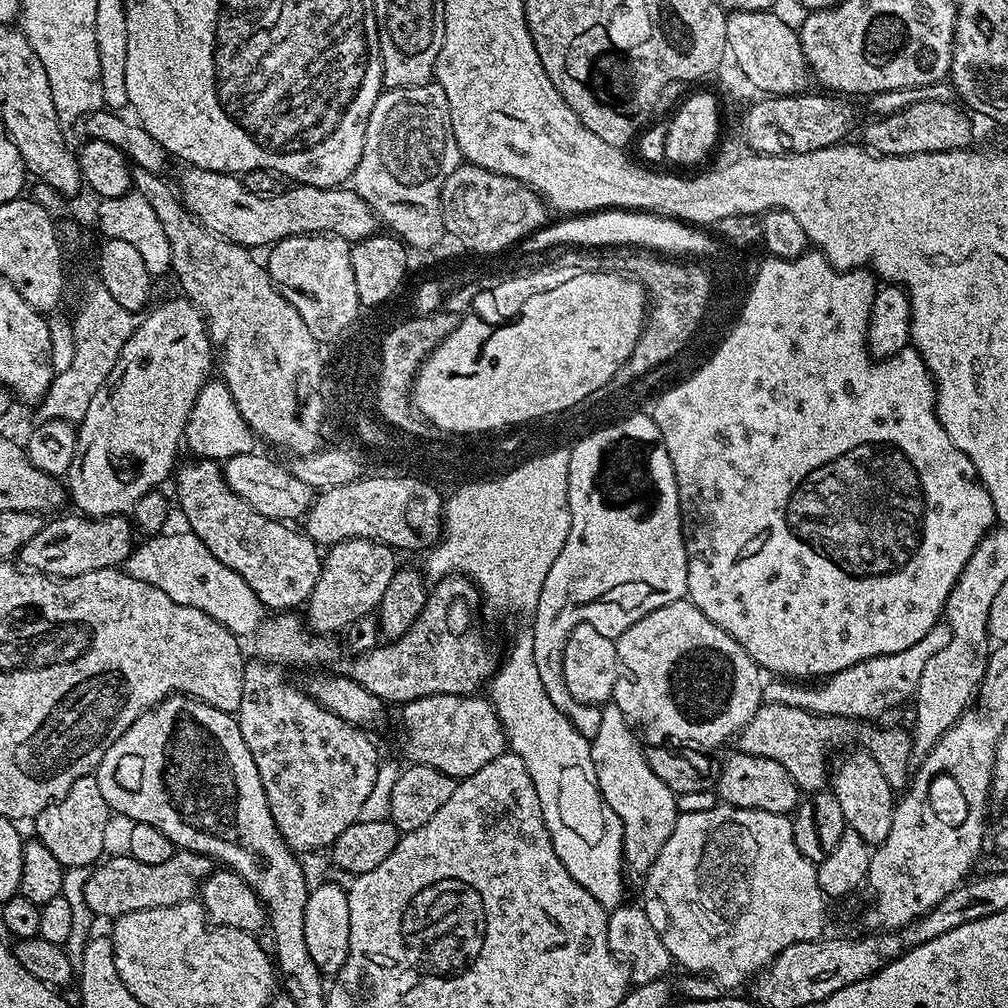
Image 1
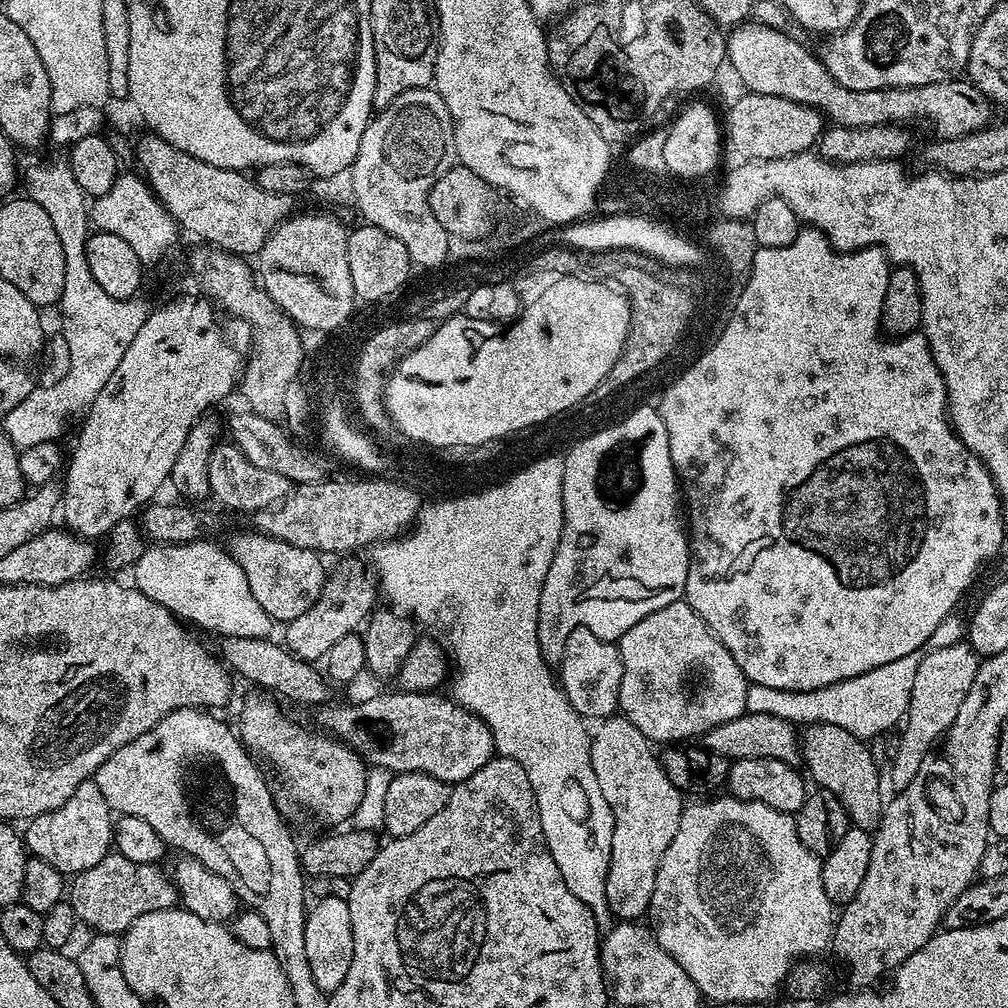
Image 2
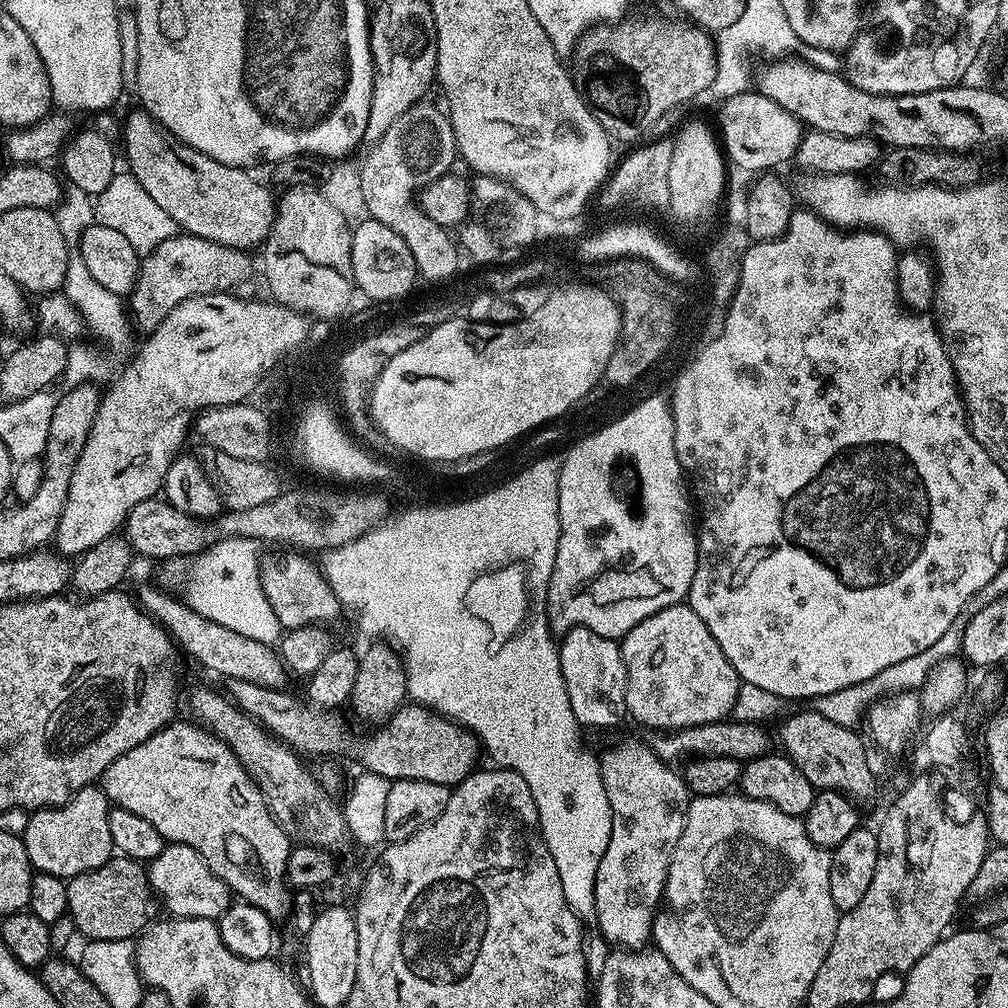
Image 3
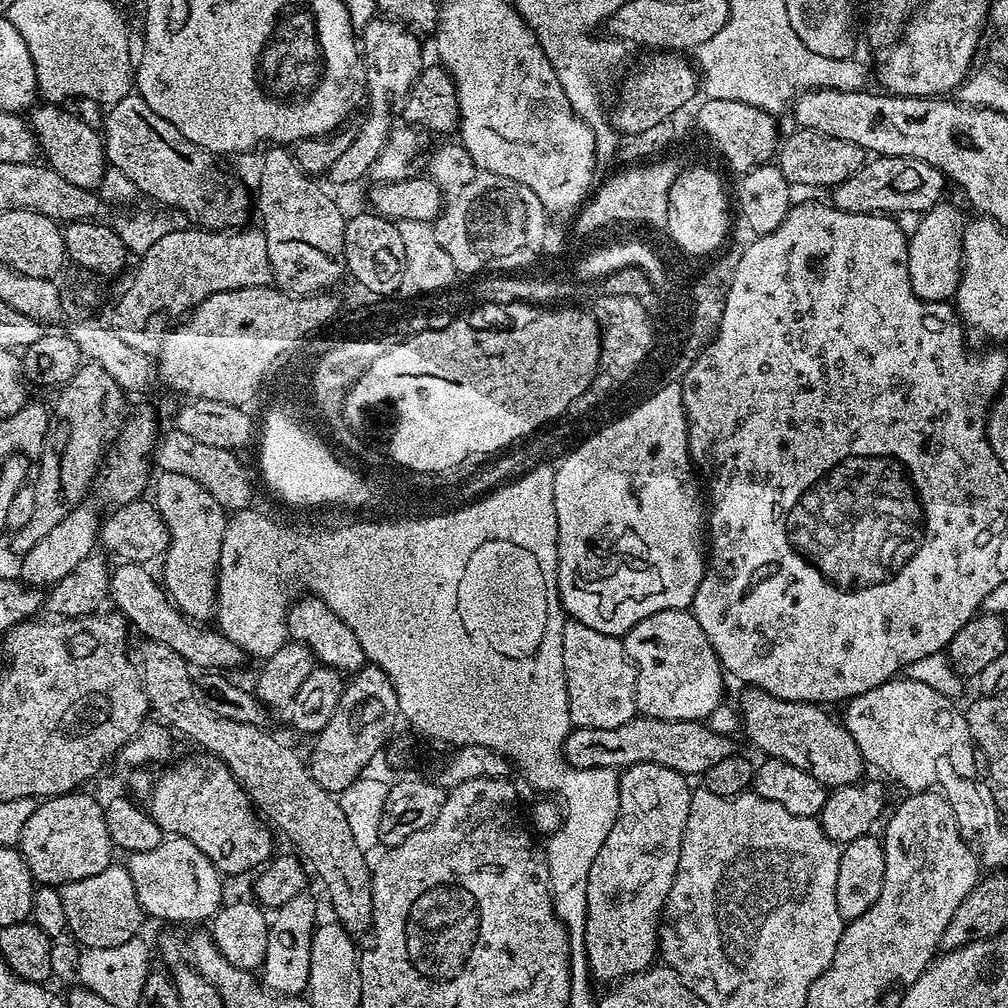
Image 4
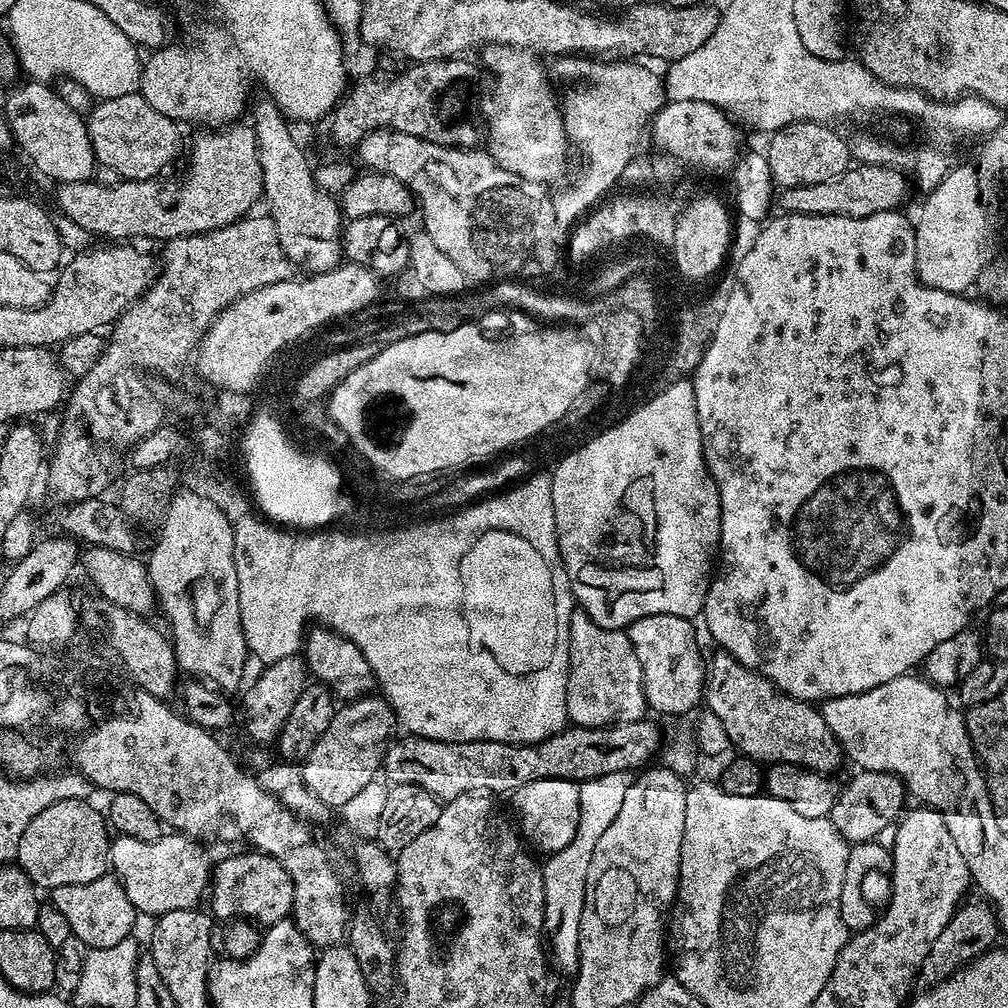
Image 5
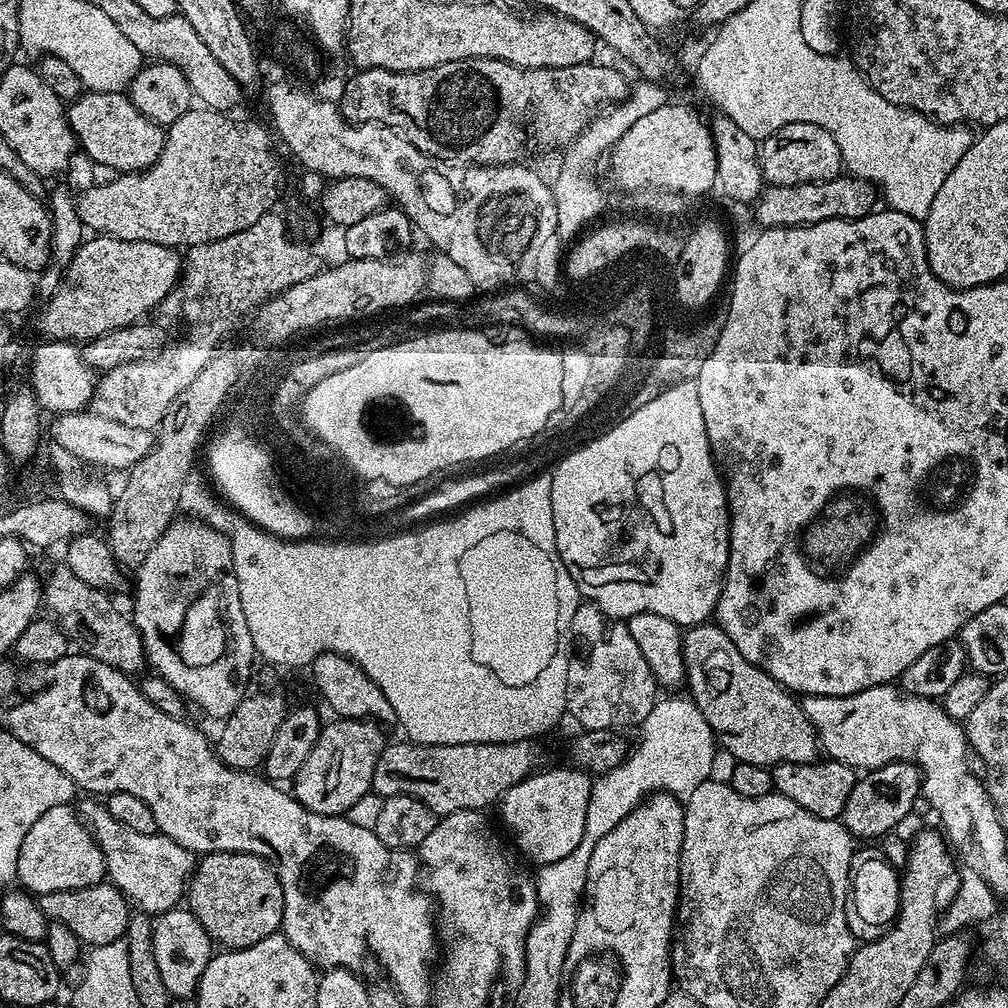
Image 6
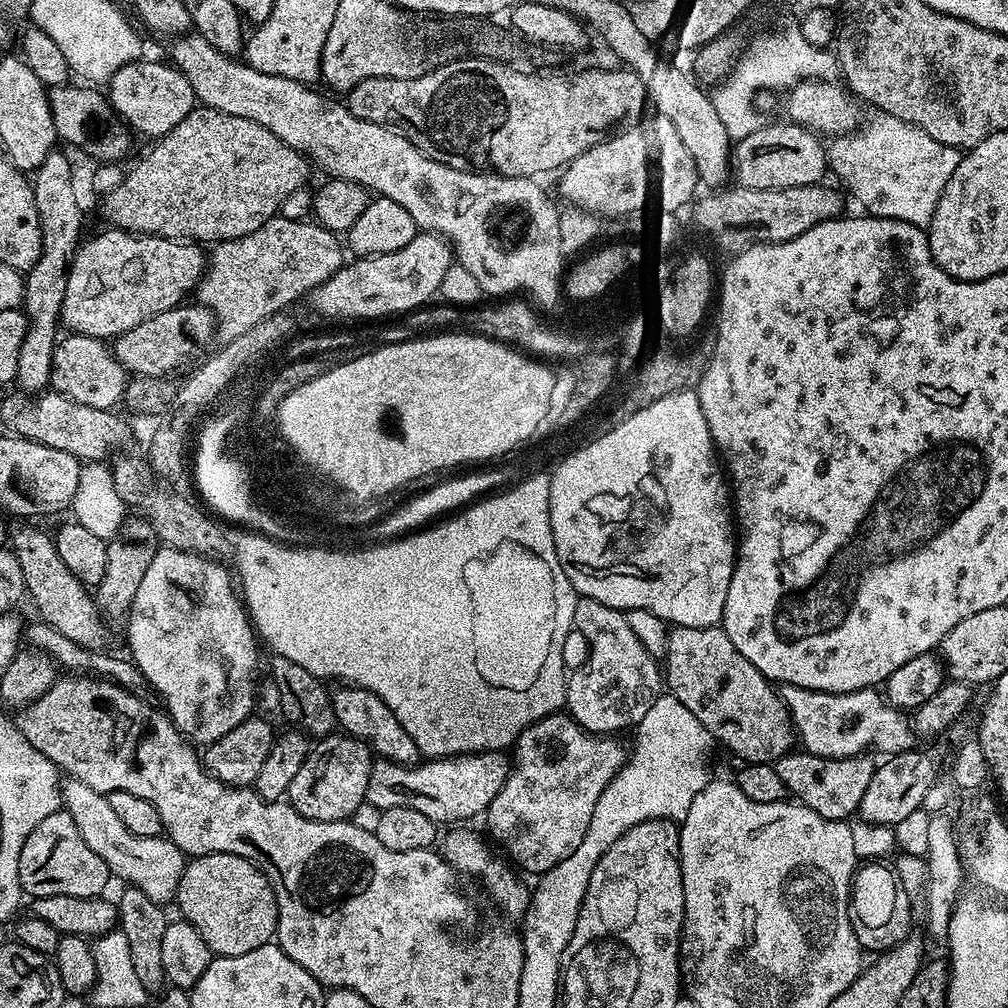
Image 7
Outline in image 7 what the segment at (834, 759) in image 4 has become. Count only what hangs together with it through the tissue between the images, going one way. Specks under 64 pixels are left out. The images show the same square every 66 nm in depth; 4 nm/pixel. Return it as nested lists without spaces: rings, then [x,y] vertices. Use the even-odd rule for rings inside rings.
[[[673,627],[668,634],[668,649],[662,657],[662,676],[670,695],[678,698],[678,702],[682,702],[682,706],[686,706],[686,710],[690,710],[690,714],[694,714],[694,718],[698,718],[698,722],[706,726],[717,745],[725,744],[734,755],[741,756],[741,761],[749,764],[772,764],[787,752],[793,751],[798,737],[792,727],[792,716],[780,699],[779,691],[774,687],[773,681],[767,680],[750,661],[738,654],[738,646],[730,642],[723,627]]]

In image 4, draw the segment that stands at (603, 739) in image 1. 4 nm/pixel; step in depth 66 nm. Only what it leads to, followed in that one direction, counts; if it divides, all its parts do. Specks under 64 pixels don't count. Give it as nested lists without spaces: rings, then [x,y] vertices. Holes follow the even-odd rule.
[[[632,764],[629,768],[619,773],[620,777],[620,813],[610,830],[606,834],[606,842],[602,842],[602,850],[598,850],[598,858],[594,858],[594,866],[590,866],[590,874],[586,882],[586,930],[584,931],[584,955],[588,958],[588,971],[593,981],[608,980],[607,982],[619,982],[625,976],[632,976],[636,972],[644,972],[653,967],[658,956],[658,937],[660,935],[660,922],[664,914],[664,903],[668,900],[670,886],[674,882],[674,874],[678,870],[678,858],[682,838],[686,830],[686,818],[690,814],[690,802],[693,789],[688,788],[689,781],[684,773],[675,772],[666,766],[657,764]]]

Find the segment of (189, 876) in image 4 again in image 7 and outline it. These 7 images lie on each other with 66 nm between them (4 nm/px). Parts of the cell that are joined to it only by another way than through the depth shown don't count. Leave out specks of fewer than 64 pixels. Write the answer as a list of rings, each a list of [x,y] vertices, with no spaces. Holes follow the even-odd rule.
[[[71,778],[65,779],[60,785],[60,798],[63,811],[70,814],[74,826],[78,826],[78,834],[82,834],[82,842],[106,862],[109,873],[125,885],[142,890],[146,898],[161,906],[167,905],[175,897],[178,882],[184,873],[186,857],[174,841],[158,836],[135,836],[126,830],[118,814],[114,814],[107,795],[90,790],[82,782]]]

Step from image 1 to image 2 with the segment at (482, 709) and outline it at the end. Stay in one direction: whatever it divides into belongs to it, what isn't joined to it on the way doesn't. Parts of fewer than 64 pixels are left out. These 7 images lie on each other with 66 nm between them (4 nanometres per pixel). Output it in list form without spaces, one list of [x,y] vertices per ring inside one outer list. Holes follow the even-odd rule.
[[[395,690],[389,696],[376,696],[373,700],[364,700],[361,704],[335,704],[329,702],[317,707],[316,720],[321,724],[327,735],[343,742],[349,748],[365,757],[369,765],[385,768],[387,772],[421,772],[430,774],[430,778],[438,778],[450,786],[462,783],[470,774],[482,770],[486,762],[493,759],[496,747],[492,731],[482,722],[480,716],[474,715],[470,710],[449,698],[447,695],[439,696],[439,691],[431,692],[405,692]]]

